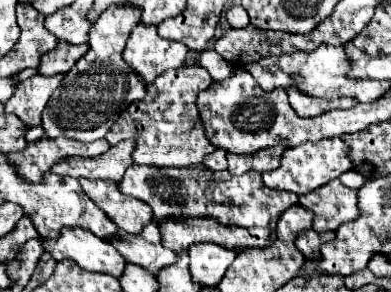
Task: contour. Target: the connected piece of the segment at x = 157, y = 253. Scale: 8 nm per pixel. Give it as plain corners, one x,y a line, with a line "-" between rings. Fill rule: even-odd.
148,223
140,233
126,233
118,229
112,239
106,237
104,241
114,245
126,261
144,267
152,275
156,275
162,267
174,263
176,259
174,251
166,251
162,247
156,223

